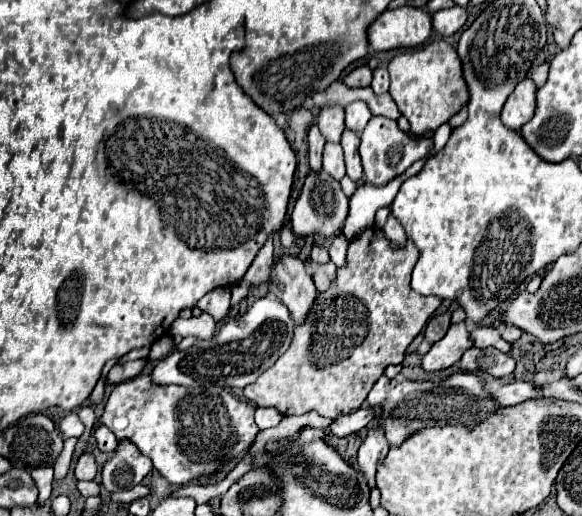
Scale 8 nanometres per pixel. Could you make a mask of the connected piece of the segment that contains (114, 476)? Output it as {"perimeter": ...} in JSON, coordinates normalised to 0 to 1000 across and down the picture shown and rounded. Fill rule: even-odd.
{"perimeter":[[[210,859],[203,862],[196,886],[179,901],[175,936],[186,952],[220,948],[227,940],[237,940],[258,917],[258,909],[261,909],[258,890],[251,890],[227,859]]]}

